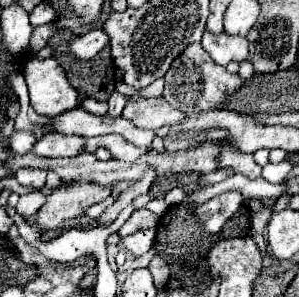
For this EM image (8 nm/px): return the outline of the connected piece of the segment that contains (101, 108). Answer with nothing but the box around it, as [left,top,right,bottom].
[80,99,108,115]

